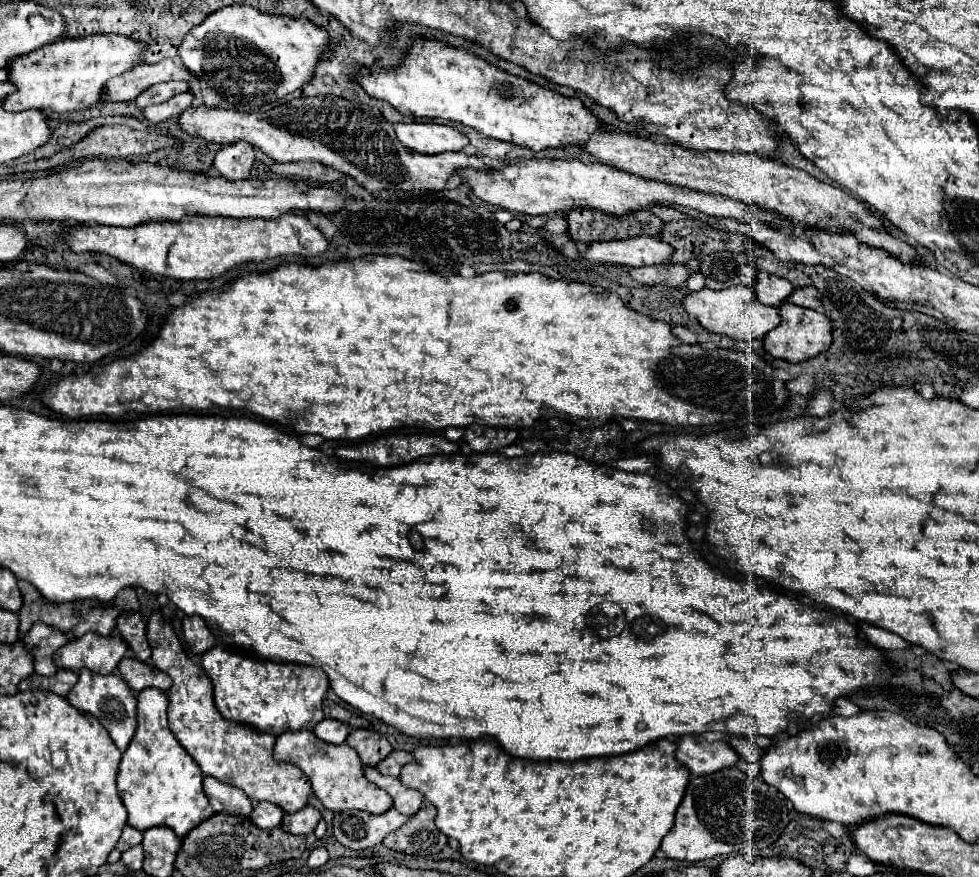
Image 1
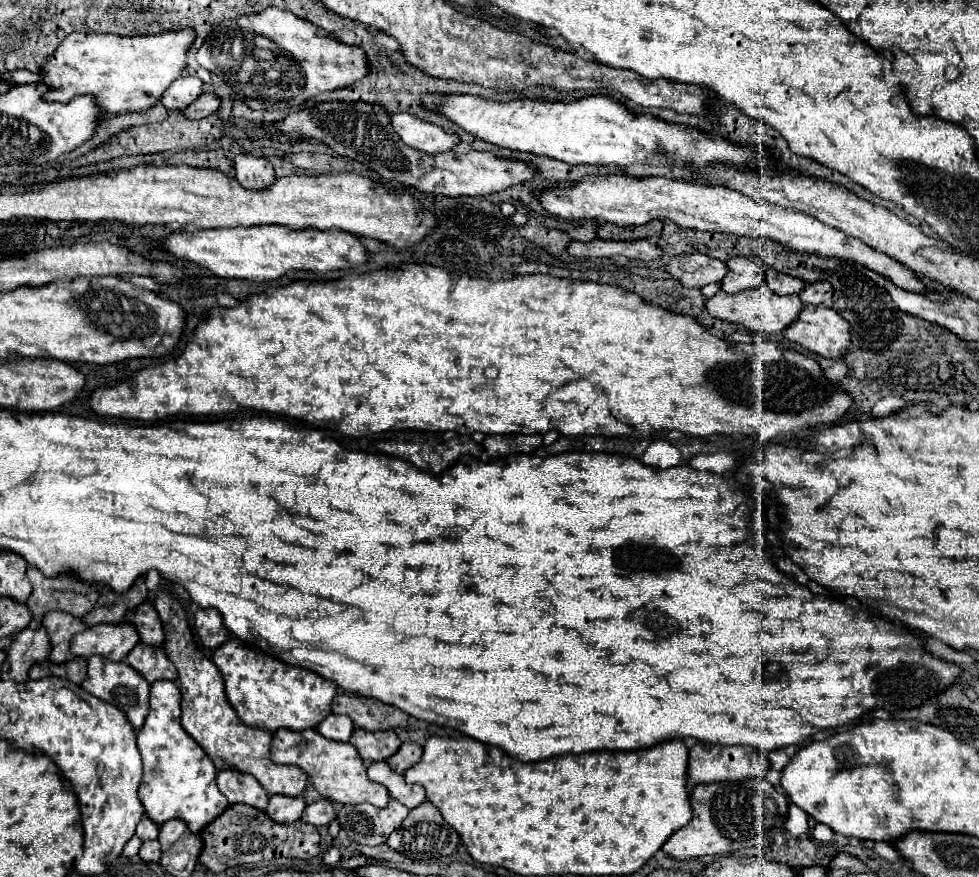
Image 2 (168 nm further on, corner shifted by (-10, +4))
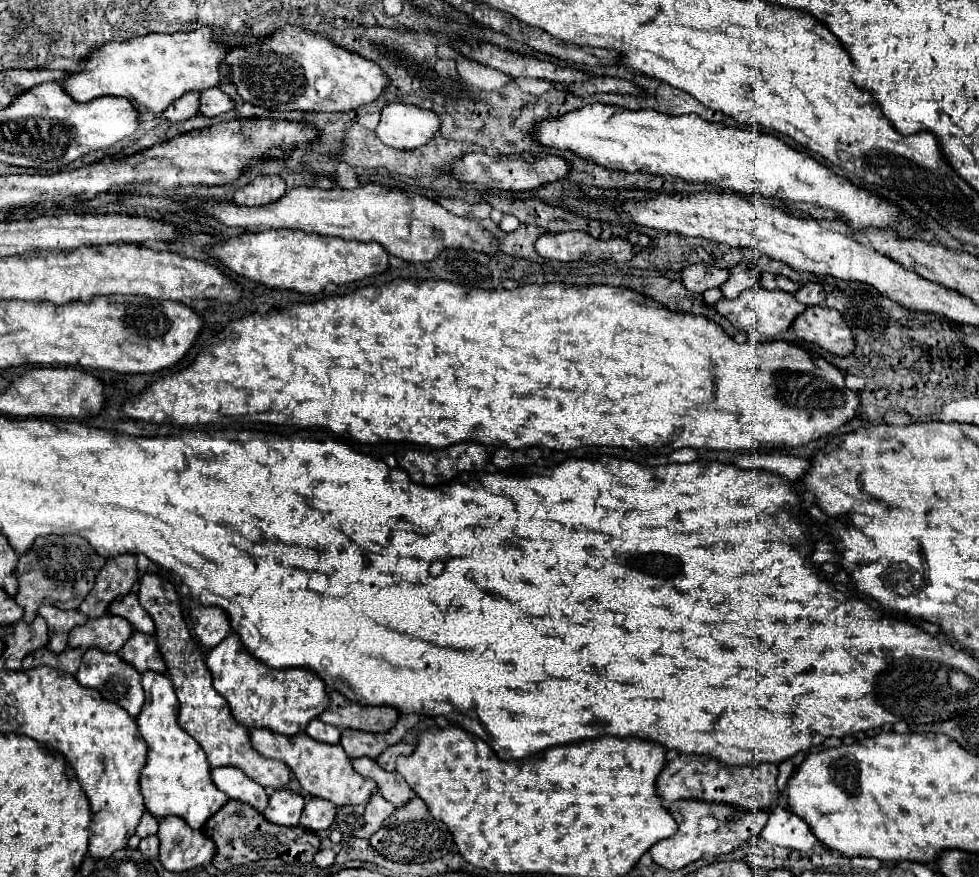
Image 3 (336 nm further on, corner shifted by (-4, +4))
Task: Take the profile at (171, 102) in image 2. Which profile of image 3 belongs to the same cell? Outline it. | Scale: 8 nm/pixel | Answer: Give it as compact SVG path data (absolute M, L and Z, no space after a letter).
M188 93L186 97L180 97L174 101L166 111L164 117L172 123L184 123L186 119L198 115L200 111L200 93Z

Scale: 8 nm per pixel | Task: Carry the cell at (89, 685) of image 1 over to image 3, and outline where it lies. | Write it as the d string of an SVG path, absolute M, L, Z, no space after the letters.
M90 647L82 657L82 665L76 673L76 679L78 679L80 685L98 689L104 699L124 707L130 713L130 717L138 717L138 713L144 705L144 691L142 691L142 685L140 685L140 673L130 663L126 663L118 653L116 655L104 653L96 647Z

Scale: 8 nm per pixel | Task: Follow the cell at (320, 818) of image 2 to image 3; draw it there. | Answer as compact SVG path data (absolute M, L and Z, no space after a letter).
M308 799L304 813L300 817L300 827L308 831L320 831L320 829L330 829L336 817L336 805L326 801L326 799Z

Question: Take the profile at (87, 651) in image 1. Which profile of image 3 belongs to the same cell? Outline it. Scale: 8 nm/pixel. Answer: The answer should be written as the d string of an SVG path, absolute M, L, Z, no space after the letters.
M106 613L98 619L88 619L84 625L78 625L70 631L70 647L98 647L106 653L118 653L126 639L132 633L132 625L116 615Z

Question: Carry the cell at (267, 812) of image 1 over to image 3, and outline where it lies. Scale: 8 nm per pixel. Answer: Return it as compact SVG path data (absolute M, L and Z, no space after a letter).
M278 789L270 795L270 803L264 811L264 817L270 823L276 825L298 825L298 819L304 809L304 797L290 791L290 789Z

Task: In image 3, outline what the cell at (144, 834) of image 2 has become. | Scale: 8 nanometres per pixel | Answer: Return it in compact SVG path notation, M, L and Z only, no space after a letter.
M144 813L138 827L136 827L136 835L138 837L148 837L148 835L154 835L158 831L158 819L152 815L152 813Z

